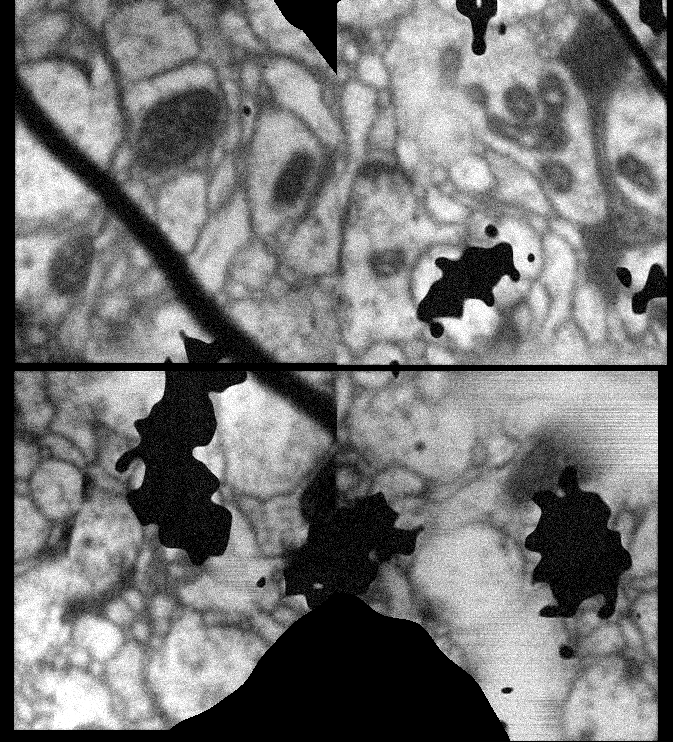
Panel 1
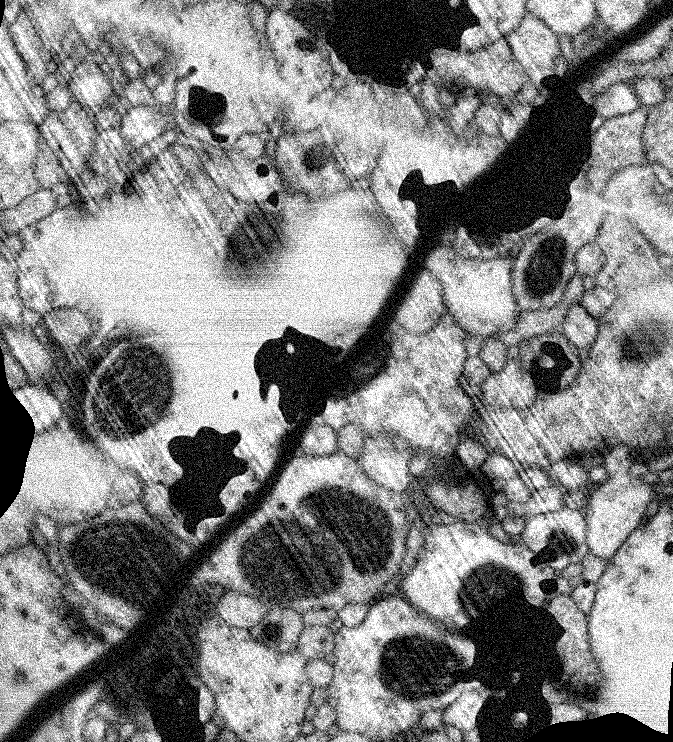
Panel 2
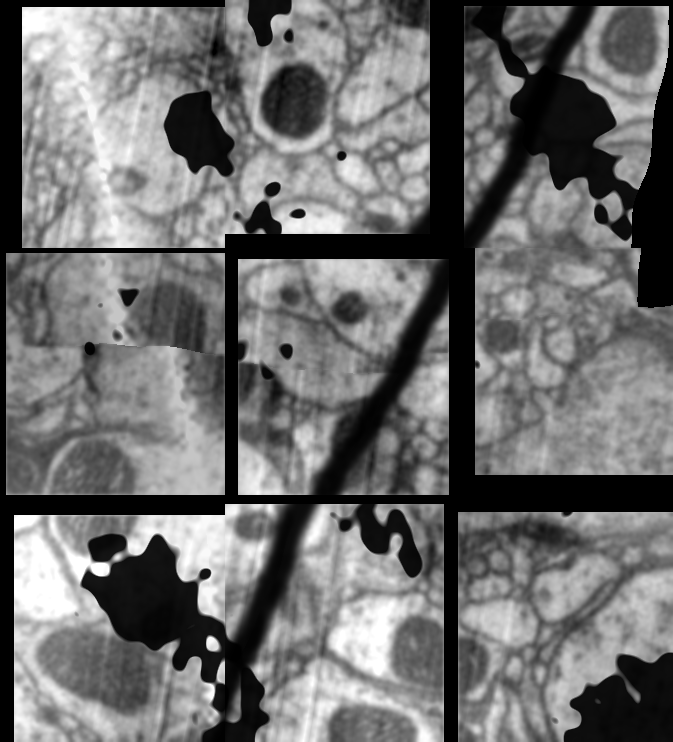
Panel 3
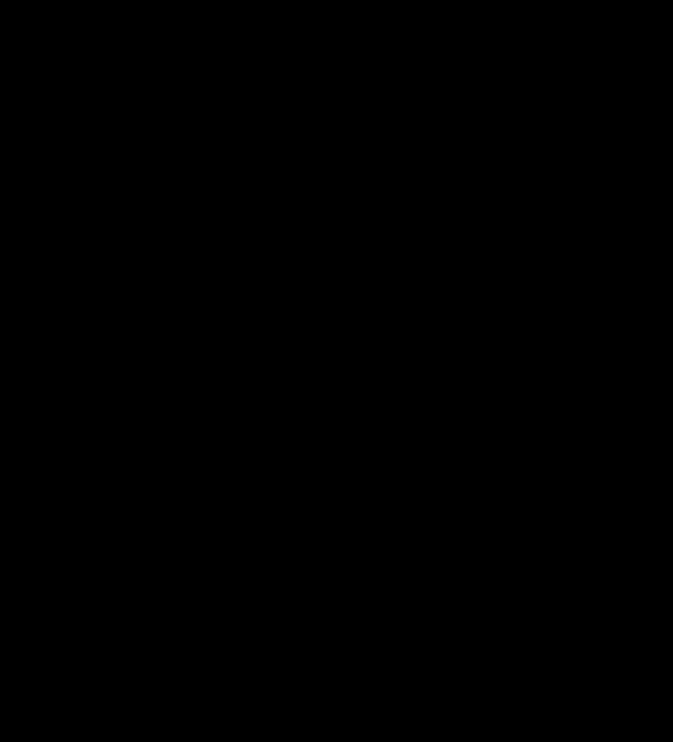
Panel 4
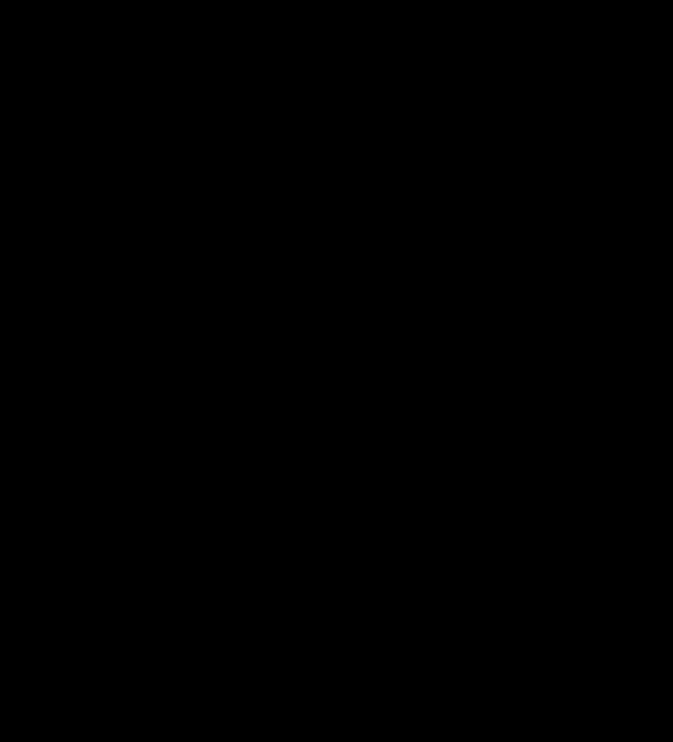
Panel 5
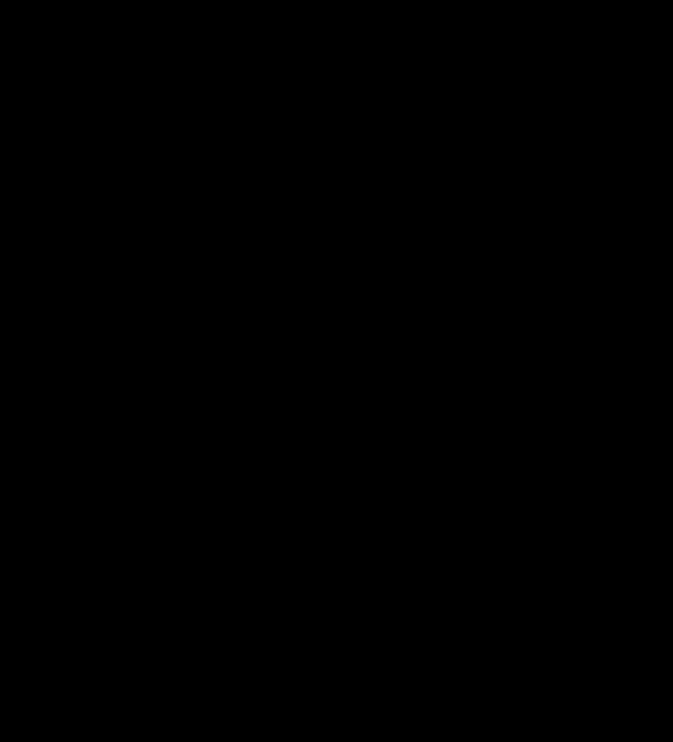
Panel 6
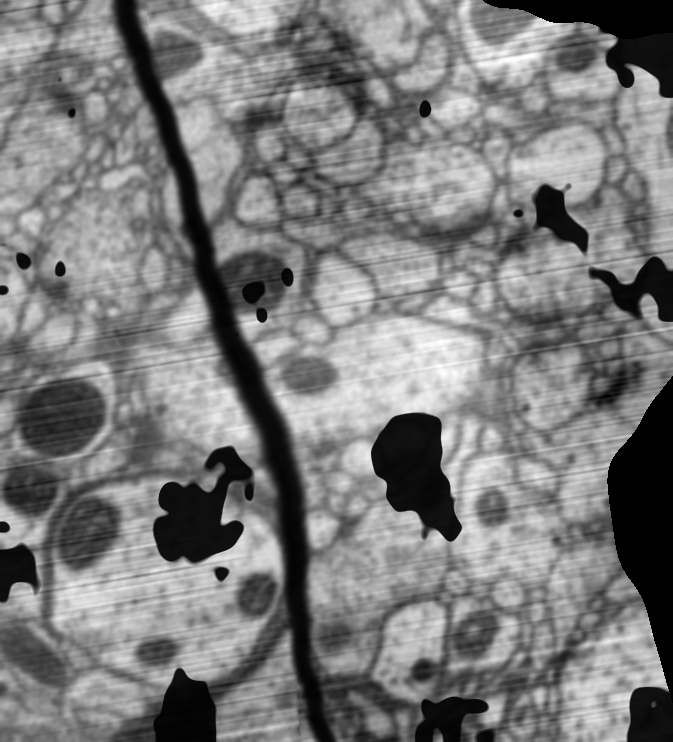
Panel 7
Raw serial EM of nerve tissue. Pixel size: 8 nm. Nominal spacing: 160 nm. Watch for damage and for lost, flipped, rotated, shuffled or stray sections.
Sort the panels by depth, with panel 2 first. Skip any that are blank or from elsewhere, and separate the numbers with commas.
2, 3, 7, 1

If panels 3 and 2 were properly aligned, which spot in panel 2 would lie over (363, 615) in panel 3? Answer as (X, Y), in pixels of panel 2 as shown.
(441, 549)

